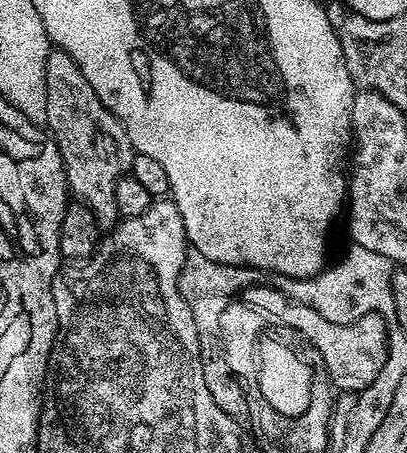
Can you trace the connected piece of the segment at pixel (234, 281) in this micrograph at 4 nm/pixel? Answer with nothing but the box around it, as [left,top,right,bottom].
[179,249,251,363]

